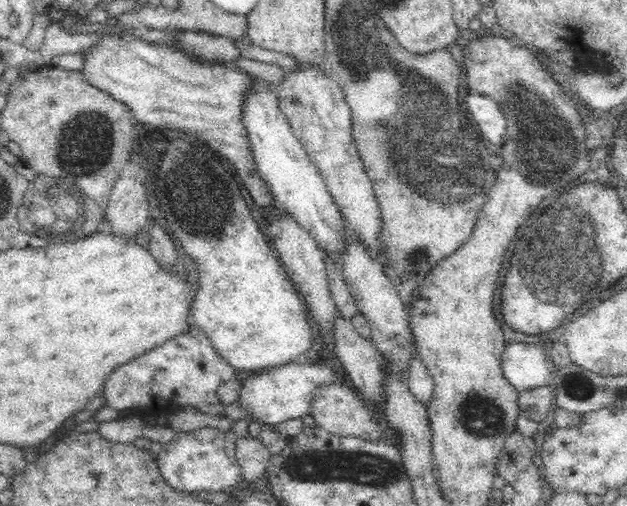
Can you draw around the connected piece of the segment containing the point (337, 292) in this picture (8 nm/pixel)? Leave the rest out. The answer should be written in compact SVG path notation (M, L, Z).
M327 259L327 277L332 298L337 305L338 315L344 320L351 321L352 317L358 314L357 305L347 289L347 284L343 279L342 268L340 264L336 264L334 260Z

